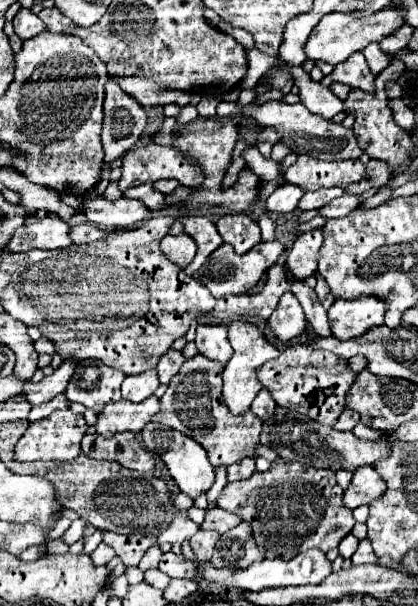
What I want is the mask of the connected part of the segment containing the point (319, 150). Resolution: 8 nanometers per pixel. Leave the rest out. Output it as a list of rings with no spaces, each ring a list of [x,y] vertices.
[[[221,102],[217,106],[217,116],[235,116],[235,114],[245,114],[253,116],[263,128],[275,128],[281,136],[281,140],[297,154],[309,154],[311,158],[317,160],[349,160],[349,158],[359,158],[363,150],[357,144],[355,132],[351,128],[343,128],[339,124],[339,140],[329,140],[329,130],[333,128],[333,122],[309,112],[301,102],[297,104],[285,104],[285,102],[265,102],[265,104],[249,104],[243,110],[237,108],[237,102]]]

